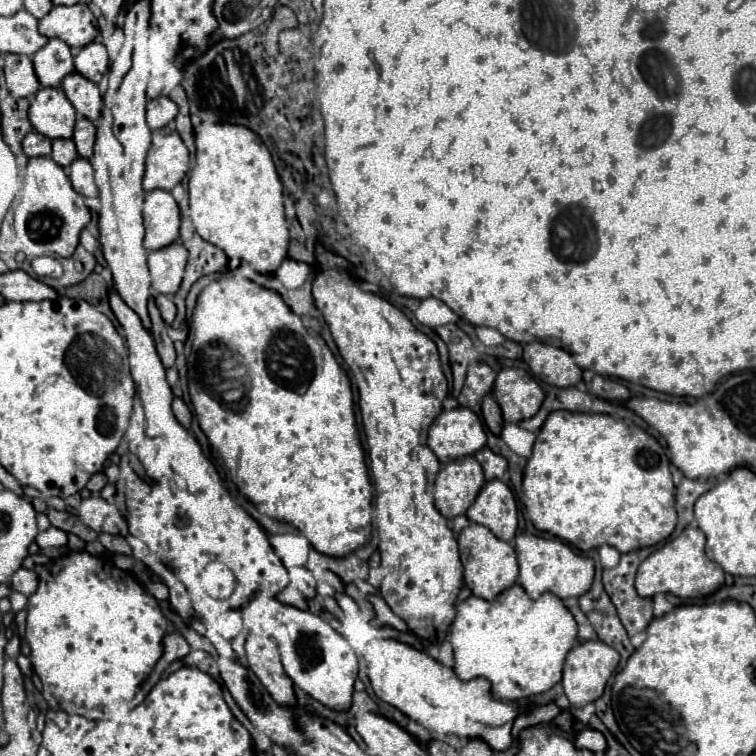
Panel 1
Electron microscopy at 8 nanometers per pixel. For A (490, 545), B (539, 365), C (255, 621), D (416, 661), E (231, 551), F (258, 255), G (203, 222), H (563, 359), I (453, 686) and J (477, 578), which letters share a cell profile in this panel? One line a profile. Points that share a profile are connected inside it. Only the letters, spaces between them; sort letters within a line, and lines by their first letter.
A J
B H
C
D I
E
F G

